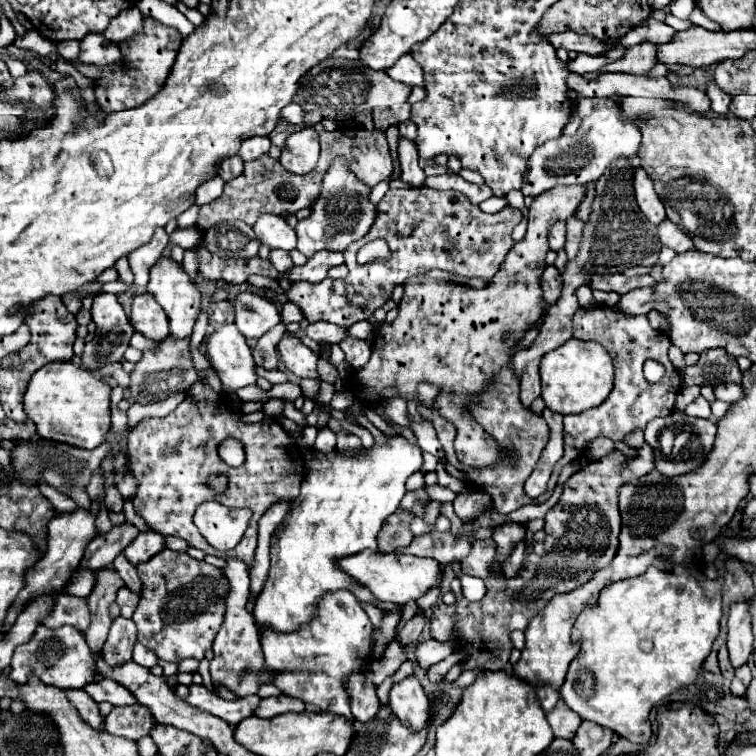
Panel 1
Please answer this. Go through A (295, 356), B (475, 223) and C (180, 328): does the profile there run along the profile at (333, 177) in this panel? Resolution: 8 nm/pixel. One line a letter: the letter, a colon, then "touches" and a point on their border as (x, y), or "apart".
A: apart
B: touches (362, 236)
C: apart

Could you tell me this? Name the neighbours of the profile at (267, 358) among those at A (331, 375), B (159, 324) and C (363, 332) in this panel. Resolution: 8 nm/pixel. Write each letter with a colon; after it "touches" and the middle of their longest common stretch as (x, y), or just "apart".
A: apart
B: apart
C: apart

